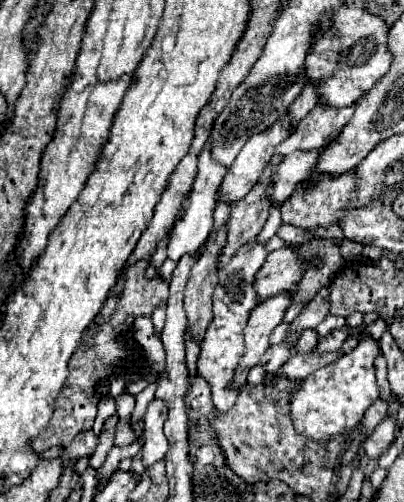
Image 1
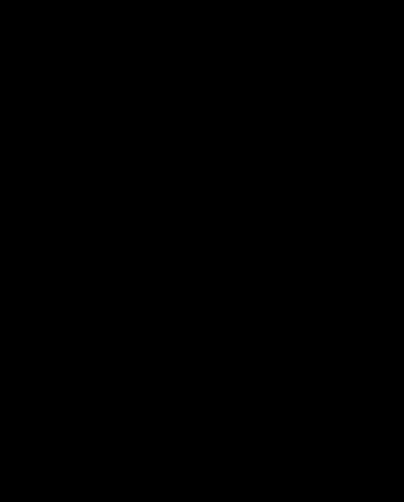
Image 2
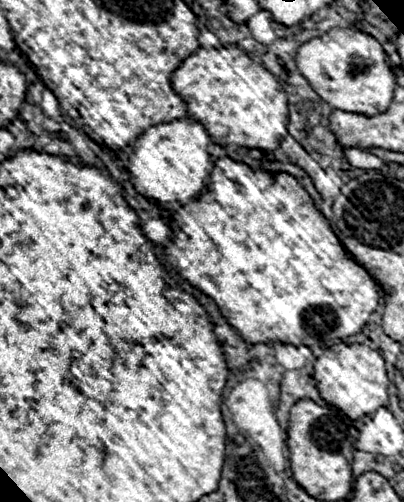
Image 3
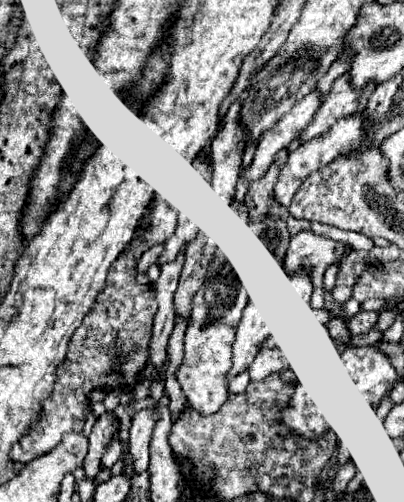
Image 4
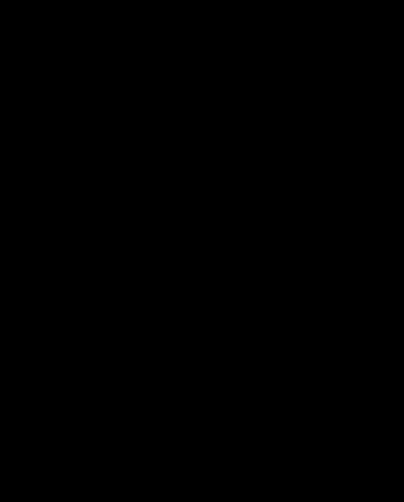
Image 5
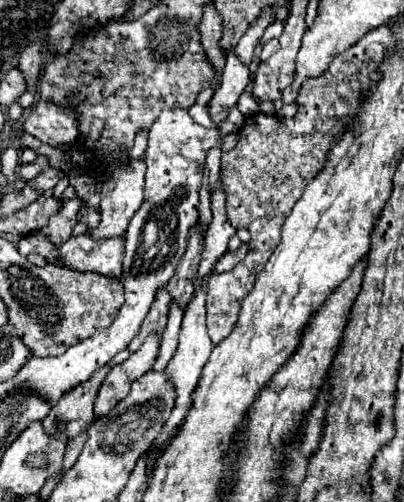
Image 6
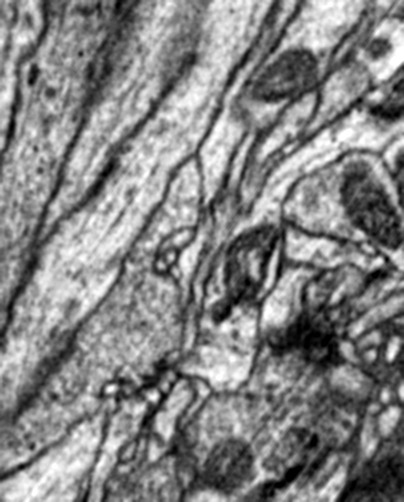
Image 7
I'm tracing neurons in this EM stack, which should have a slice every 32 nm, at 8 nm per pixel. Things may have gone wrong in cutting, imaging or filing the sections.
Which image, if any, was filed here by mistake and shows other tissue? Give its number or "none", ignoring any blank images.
3

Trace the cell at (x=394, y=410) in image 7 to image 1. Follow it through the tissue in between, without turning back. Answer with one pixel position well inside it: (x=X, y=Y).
(x=379, y=440)

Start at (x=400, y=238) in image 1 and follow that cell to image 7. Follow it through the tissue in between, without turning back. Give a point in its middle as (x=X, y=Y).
(x=356, y=199)

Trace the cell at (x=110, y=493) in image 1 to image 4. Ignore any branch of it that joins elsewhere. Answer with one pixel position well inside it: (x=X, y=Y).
(x=107, y=496)

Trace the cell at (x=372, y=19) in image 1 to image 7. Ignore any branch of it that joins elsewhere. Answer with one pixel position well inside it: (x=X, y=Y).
(x=390, y=45)

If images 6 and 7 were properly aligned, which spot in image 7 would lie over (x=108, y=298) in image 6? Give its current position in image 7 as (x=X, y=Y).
(x=298, y=208)

